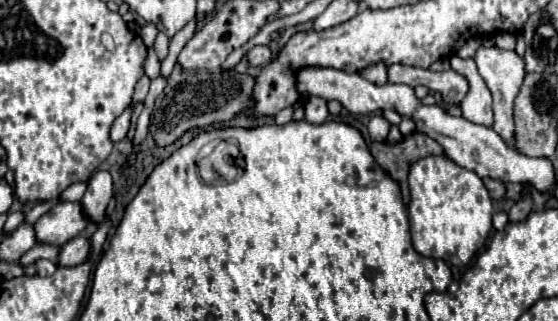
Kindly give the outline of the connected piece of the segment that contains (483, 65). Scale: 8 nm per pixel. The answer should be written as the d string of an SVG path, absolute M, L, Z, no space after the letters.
M481 45L475 53L475 63L477 63L477 69L479 69L479 75L483 77L483 81L487 83L491 95L493 95L493 113L495 113L495 123L493 123L493 129L501 135L501 139L513 147L515 151L517 149L517 143L515 143L515 123L513 123L513 101L519 93L519 87L523 83L523 77L525 77L525 63L523 59L515 53L515 51L505 51L505 49L499 49L499 47L485 47Z

